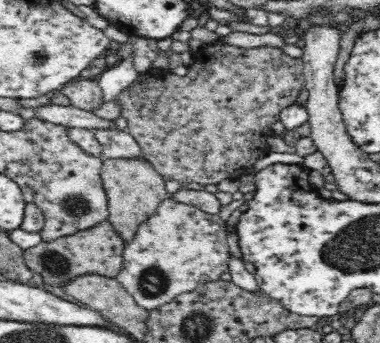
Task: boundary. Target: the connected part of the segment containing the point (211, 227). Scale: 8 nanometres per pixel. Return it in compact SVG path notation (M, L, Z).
M168 197L150 218L138 225L134 238L125 244L123 268L115 280L133 296L136 305L150 311L172 302L180 294L189 293L198 285L220 281L223 274L230 273L230 260L227 227L222 218Z

